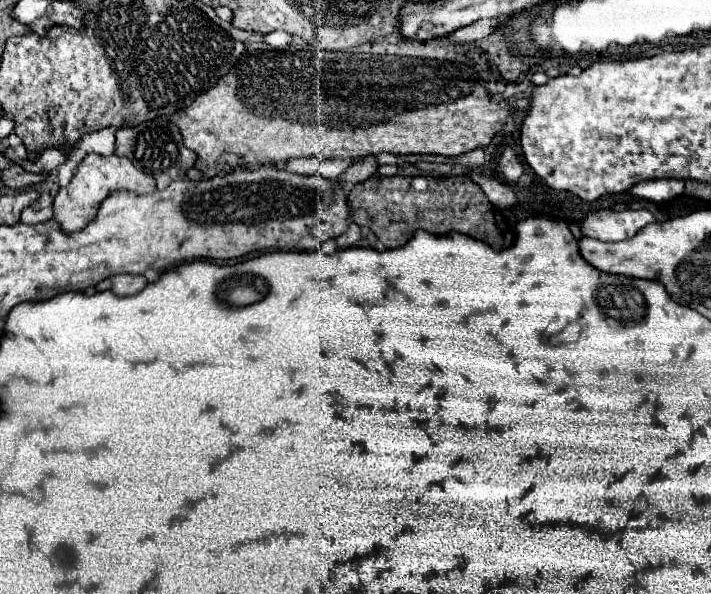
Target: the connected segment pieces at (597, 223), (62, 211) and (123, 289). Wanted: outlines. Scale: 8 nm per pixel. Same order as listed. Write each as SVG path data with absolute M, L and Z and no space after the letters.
M592 210L586 218L580 220L580 232L588 238L602 242L616 242L632 238L640 228L654 222L654 216L648 210Z
M86 154L84 160L78 164L78 170L74 172L70 184L66 188L60 188L54 198L54 220L60 224L62 232L78 232L82 230L98 212L98 206L104 198L108 198L116 190L126 190L134 194L150 194L156 190L156 182L152 176L138 170L128 158L124 156L100 156L100 154Z
M118 274L110 278L110 282L112 282L112 290L120 296L134 296L148 284L144 276L128 276L128 274Z

